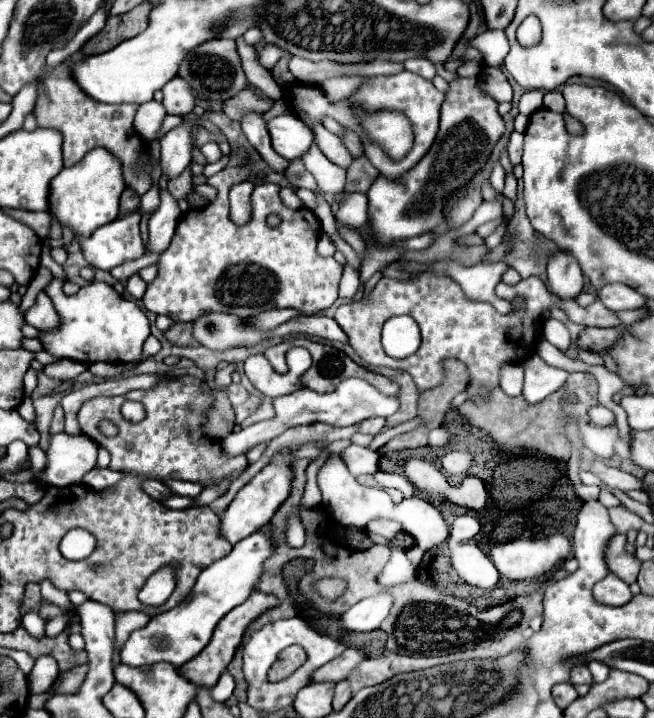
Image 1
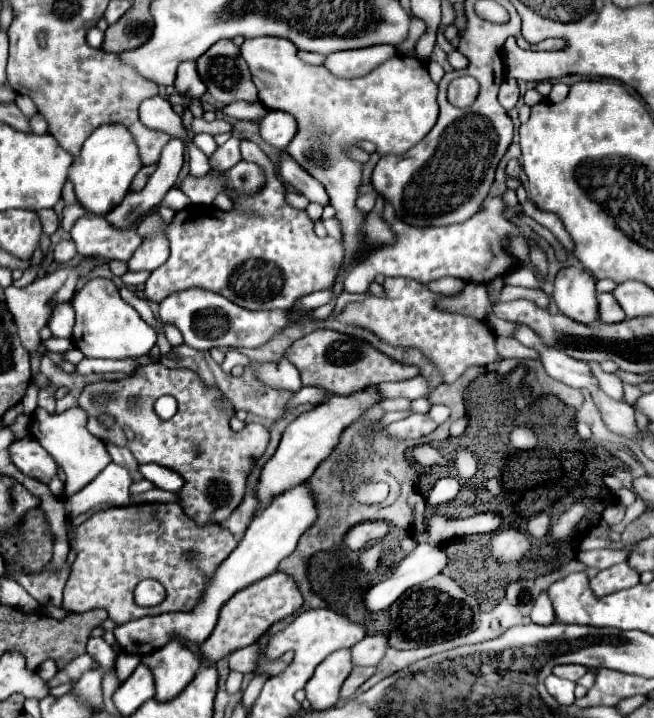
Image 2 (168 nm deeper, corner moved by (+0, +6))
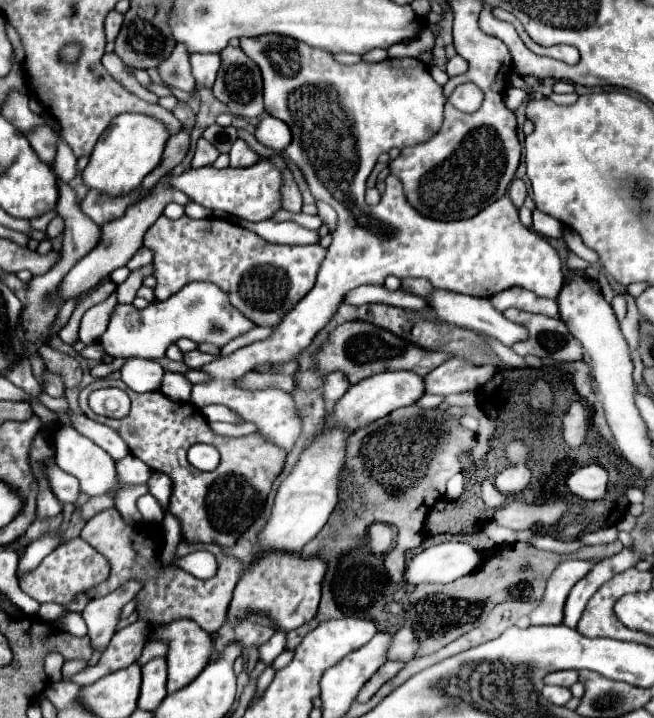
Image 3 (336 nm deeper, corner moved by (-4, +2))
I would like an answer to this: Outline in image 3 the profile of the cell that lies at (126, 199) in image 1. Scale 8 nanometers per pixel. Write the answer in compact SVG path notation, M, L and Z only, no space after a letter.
M180 128L180 132L172 134L170 140L166 142L166 150L164 150L164 156L162 156L162 162L156 166L156 170L152 170L144 182L142 182L142 188L150 190L154 188L164 176L168 176L172 172L172 168L176 168L184 156L188 154L188 148L190 148L190 130L186 128Z

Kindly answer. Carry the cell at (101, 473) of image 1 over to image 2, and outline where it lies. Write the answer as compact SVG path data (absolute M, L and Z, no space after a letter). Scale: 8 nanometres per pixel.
M142 464L140 465L140 472L146 480L150 480L160 490L180 492L184 486L184 480L180 474L158 464Z

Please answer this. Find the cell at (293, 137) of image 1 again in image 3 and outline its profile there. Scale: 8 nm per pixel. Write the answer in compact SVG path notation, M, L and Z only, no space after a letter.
M264 116L258 122L254 136L262 146L268 146L274 150L284 150L290 142L290 128L286 126L286 122L280 122L274 116Z

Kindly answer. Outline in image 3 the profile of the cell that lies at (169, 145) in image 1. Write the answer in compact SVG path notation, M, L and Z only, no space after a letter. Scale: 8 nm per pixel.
M162 178L162 180L156 184L156 188L152 188L150 194L144 196L144 200L140 200L140 202L134 204L134 206L130 206L130 208L126 210L126 214L124 214L120 220L112 220L112 222L104 224L104 226L100 228L100 230L102 230L102 236L100 236L98 246L94 246L92 252L88 252L88 254L68 272L68 276L64 278L64 282L62 282L62 286L60 286L58 296L64 298L64 300L68 300L68 298L74 298L74 296L86 294L86 292L90 292L90 288L98 286L98 282L102 282L106 276L110 276L112 270L116 270L116 268L120 268L120 266L126 266L126 262L128 262L128 260L138 252L138 248L142 246L142 238L144 238L146 230L158 220L158 216L162 214L162 210L164 210L164 206L166 206L168 202L178 202L178 204L184 204L184 206L186 206L186 204L190 204L192 200L190 200L186 194L182 194L182 192L176 192L176 190L168 188L168 186L166 186L166 178Z

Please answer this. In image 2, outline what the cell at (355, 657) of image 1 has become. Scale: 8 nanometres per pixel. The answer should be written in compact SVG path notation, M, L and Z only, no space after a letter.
M366 636L364 640L360 640L356 646L350 648L352 654L352 664L354 666L376 666L380 662L380 658L384 656L388 638L386 636Z

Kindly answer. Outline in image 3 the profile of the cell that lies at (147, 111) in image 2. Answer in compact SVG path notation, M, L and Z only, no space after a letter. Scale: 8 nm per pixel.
M104 54L102 64L104 64L104 68L106 68L124 88L128 88L132 94L136 94L138 98L148 100L148 102L158 102L158 98L156 98L152 92L148 92L146 88L142 88L142 86L138 84L138 80L130 74L128 66L126 66L116 54Z

